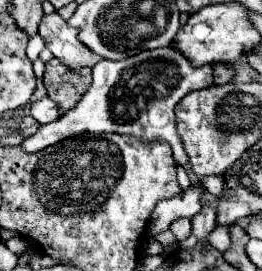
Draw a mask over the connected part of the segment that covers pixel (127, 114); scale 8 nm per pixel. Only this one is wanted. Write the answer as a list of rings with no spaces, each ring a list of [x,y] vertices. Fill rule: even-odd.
[[[157,48],[139,52],[123,62],[101,60],[93,66],[93,84],[81,98],[81,102],[63,114],[59,120],[49,122],[37,130],[35,136],[29,136],[21,142],[23,152],[41,152],[51,144],[57,144],[65,138],[81,134],[131,134],[143,142],[163,140],[171,146],[173,158],[177,164],[185,166],[189,162],[183,144],[175,130],[175,104],[193,90],[203,90],[213,84],[213,68],[207,64],[203,68],[193,68],[187,58],[177,54],[171,48]]]

